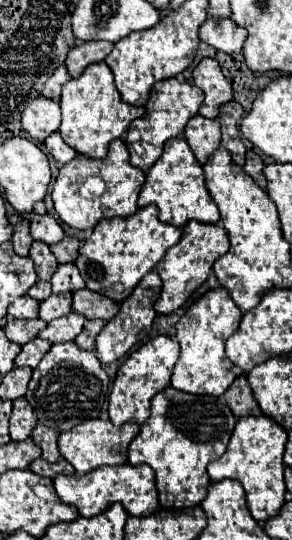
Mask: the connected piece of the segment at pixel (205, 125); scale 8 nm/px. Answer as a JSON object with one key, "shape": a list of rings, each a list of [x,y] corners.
{"shape":[[[201,115],[191,117],[183,133],[185,133],[185,139],[187,139],[191,151],[195,153],[195,157],[201,165],[219,147],[219,141],[221,141],[221,131],[219,131],[217,119],[207,119]]]}

